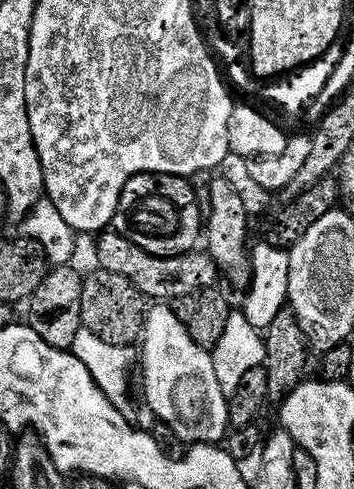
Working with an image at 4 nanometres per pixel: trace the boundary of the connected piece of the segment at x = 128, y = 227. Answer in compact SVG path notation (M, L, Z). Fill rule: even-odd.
M164 172L133 176L123 186L112 231L156 256L181 256L194 251L198 247L197 239L203 236L203 204L197 201L197 192L189 184L192 183L184 176L168 176Z

